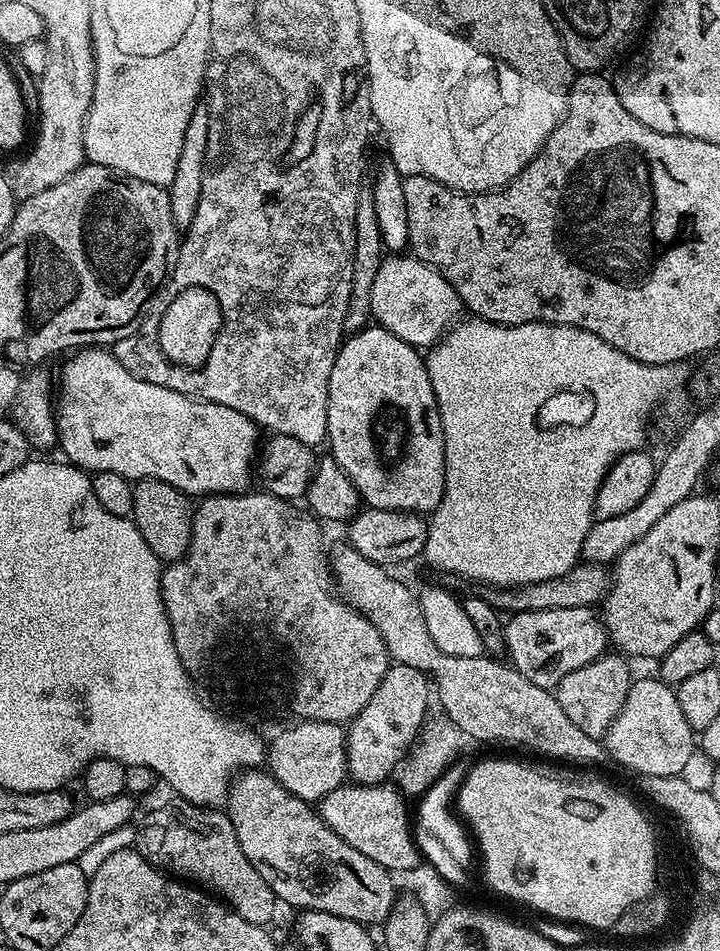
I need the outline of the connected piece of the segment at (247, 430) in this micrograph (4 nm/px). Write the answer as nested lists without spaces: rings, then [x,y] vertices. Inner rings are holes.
[[[104,346],[81,348],[68,358],[60,368],[58,391],[54,396],[56,439],[67,463],[89,474],[109,472],[122,474],[122,478],[133,482],[170,482],[170,486],[189,498],[249,491],[251,484],[248,483],[254,480],[254,461],[262,432],[246,414],[238,414],[238,410],[230,410],[230,406],[197,400],[195,396],[175,392],[166,386],[154,386],[154,382],[130,374],[130,370],[118,362],[115,351]]]

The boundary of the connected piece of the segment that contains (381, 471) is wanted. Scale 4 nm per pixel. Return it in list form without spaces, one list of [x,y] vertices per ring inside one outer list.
[[[365,326],[359,332],[351,333],[341,343],[334,358],[334,370],[330,370],[330,390],[328,391],[328,435],[327,447],[336,465],[354,482],[361,501],[369,508],[378,510],[398,510],[399,512],[419,512],[430,514],[442,502],[442,494],[446,486],[446,454],[444,453],[444,435],[442,434],[442,418],[438,414],[438,402],[434,394],[434,386],[430,386],[430,374],[425,357],[412,345],[402,342],[390,330],[379,326]]]

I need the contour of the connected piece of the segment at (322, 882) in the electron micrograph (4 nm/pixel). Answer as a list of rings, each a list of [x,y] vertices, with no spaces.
[[[259,769],[241,771],[229,785],[226,815],[231,819],[243,854],[283,905],[286,903],[295,910],[337,914],[338,918],[350,918],[365,926],[380,926],[396,904],[398,891],[392,881],[393,873],[366,858],[366,854],[358,854],[350,842],[342,842],[307,801],[290,794],[271,773]]]

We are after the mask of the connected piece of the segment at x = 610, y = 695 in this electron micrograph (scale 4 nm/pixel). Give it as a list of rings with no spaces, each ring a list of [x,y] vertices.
[[[612,655],[599,656],[594,662],[586,662],[586,666],[578,666],[578,670],[570,670],[570,674],[566,674],[554,689],[558,706],[562,706],[566,718],[570,718],[570,722],[585,734],[597,738],[608,733],[618,710],[622,710],[622,702],[626,702],[626,694],[630,694],[634,679],[634,673],[628,669],[629,661],[623,655]]]

